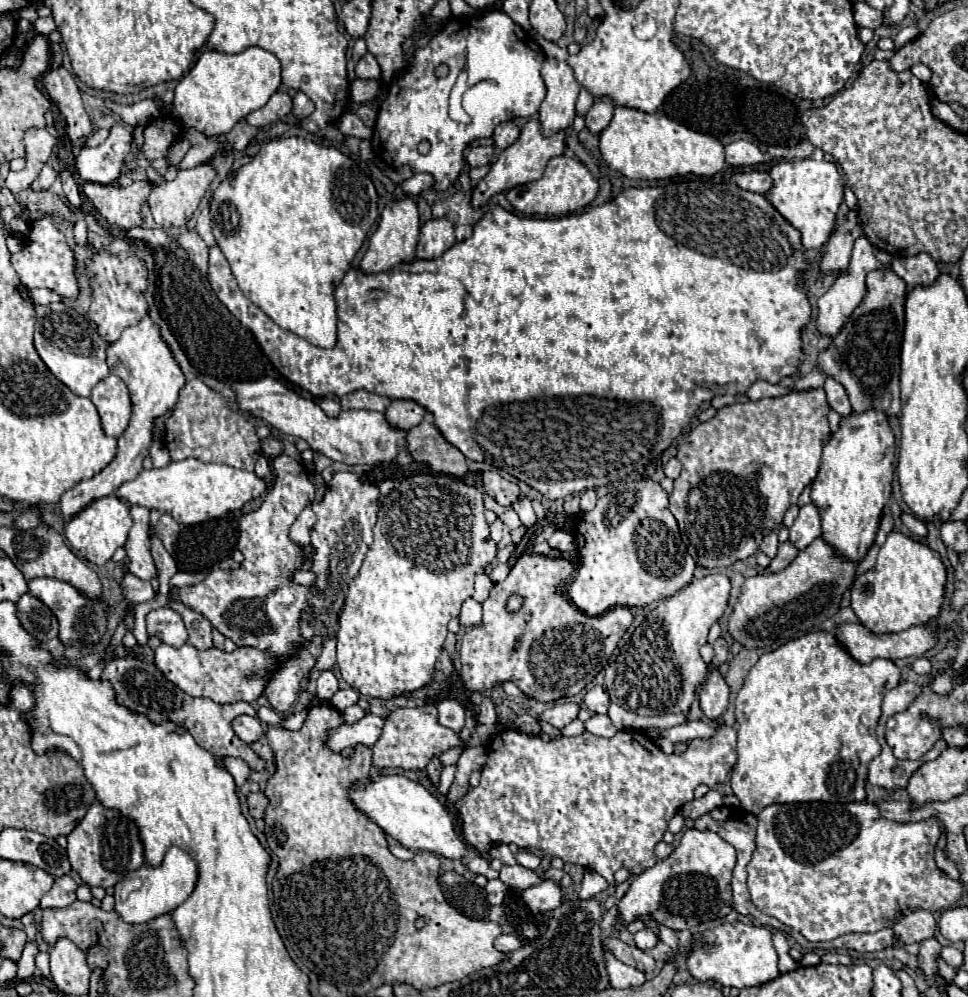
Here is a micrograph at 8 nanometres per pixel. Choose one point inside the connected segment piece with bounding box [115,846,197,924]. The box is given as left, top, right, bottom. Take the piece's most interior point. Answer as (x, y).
(165, 887)

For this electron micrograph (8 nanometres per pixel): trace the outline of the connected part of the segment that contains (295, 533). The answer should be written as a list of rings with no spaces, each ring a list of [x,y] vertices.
[[[307,506],[307,508],[299,514],[299,518],[293,522],[293,526],[289,528],[289,538],[291,538],[291,542],[295,542],[297,546],[307,546],[307,544],[309,544],[309,532],[311,532],[311,528],[313,528],[313,522],[315,522],[313,510],[311,510],[311,506]]]

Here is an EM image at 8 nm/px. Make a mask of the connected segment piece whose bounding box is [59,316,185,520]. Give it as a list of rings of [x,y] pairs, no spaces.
[[[145,316],[139,324],[129,326],[121,334],[121,338],[107,348],[107,364],[109,364],[109,370],[113,374],[117,374],[119,378],[123,378],[123,382],[127,384],[127,388],[131,392],[131,400],[133,400],[133,416],[131,416],[129,428],[119,438],[117,454],[111,460],[111,464],[107,468],[103,468],[99,474],[95,474],[93,478],[79,482],[77,486],[73,486],[69,492],[65,492],[61,496],[59,508],[61,508],[61,514],[65,520],[69,520],[73,514],[77,514],[77,510],[85,508],[91,500],[109,496],[123,482],[137,478],[137,474],[143,470],[141,462],[149,454],[147,446],[151,442],[153,418],[165,414],[169,408],[173,408],[177,404],[177,394],[185,384],[185,374],[181,372],[181,366],[177,364],[169,344],[161,338],[159,326],[151,320],[151,316]]]

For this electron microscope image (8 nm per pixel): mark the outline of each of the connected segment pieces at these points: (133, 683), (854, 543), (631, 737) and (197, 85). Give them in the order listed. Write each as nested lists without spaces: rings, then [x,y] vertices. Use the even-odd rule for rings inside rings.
[[[115,658],[107,664],[107,668],[103,670],[105,680],[113,682],[113,688],[117,690],[117,698],[121,704],[129,706],[131,710],[141,710],[143,714],[149,716],[151,722],[163,722],[163,720],[173,720],[177,722],[181,728],[189,730],[189,734],[193,734],[195,742],[209,750],[219,762],[223,756],[237,756],[243,758],[249,768],[253,770],[263,770],[265,762],[245,744],[241,742],[231,728],[231,720],[239,714],[255,716],[256,710],[247,704],[247,702],[235,702],[233,706],[217,706],[213,700],[209,698],[193,698],[189,694],[185,694],[183,690],[179,690],[177,686],[173,686],[159,670],[155,664],[145,664],[137,658]]]
[[[869,410],[841,418],[841,430],[823,448],[811,502],[819,508],[823,540],[845,560],[861,562],[875,542],[883,506],[891,496],[895,438],[885,414]]]
[[[725,724],[719,726],[719,728],[715,730],[715,734],[713,734],[711,738],[707,738],[707,740],[703,740],[703,738],[691,740],[689,746],[687,746],[687,750],[685,750],[683,754],[663,754],[663,752],[659,750],[659,746],[657,746],[651,738],[647,738],[647,734],[637,732],[637,730],[619,730],[613,738],[601,738],[601,736],[595,736],[595,734],[591,734],[591,732],[585,730],[585,732],[581,732],[579,736],[571,736],[571,738],[561,736],[561,738],[557,738],[557,740],[545,742],[545,740],[541,740],[539,736],[529,736],[529,734],[525,734],[525,732],[507,728],[507,730],[501,730],[501,732],[493,738],[493,742],[491,742],[491,746],[489,746],[489,754],[487,754],[487,762],[485,762],[483,772],[481,772],[481,782],[479,782],[479,786],[475,786],[475,788],[469,786],[469,790],[463,794],[463,798],[457,800],[455,808],[457,808],[459,820],[461,820],[461,834],[463,834],[463,840],[465,840],[467,844],[471,844],[471,846],[473,846],[475,850],[479,850],[479,852],[487,852],[487,850],[493,846],[493,842],[495,842],[495,844],[511,844],[511,842],[513,842],[513,844],[517,844],[519,848],[539,848],[539,850],[545,852],[545,856],[547,856],[549,860],[561,858],[563,862],[569,862],[569,864],[581,864],[581,866],[585,866],[585,868],[589,868],[589,870],[599,872],[609,884],[613,884],[613,874],[615,874],[619,868],[627,868],[633,876],[637,876],[637,874],[641,874],[643,870],[647,870],[649,866],[655,866],[655,864],[657,864],[657,858],[655,858],[655,854],[653,854],[653,848],[655,848],[657,842],[661,842],[663,834],[667,832],[667,822],[679,812],[679,808],[681,808],[685,802],[693,800],[693,790],[695,790],[699,784],[707,784],[707,786],[711,786],[711,788],[713,788],[715,784],[721,784],[721,782],[727,778],[727,774],[731,772],[731,768],[735,766],[735,762],[737,762],[737,730],[735,730],[735,726],[725,726]]]
[[[251,46],[237,54],[223,54],[207,50],[197,64],[175,86],[173,118],[185,128],[195,128],[207,136],[231,132],[231,128],[245,120],[249,112],[259,110],[281,86],[281,62],[275,54]]]

